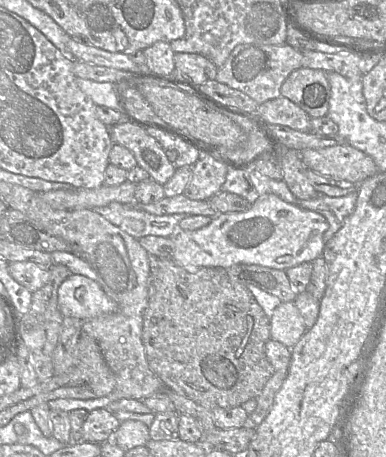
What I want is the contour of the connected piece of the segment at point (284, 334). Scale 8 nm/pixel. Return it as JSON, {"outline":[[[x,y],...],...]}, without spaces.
{"outline":[[[281,302],[270,318],[270,337],[292,349],[307,331],[294,302]]]}

